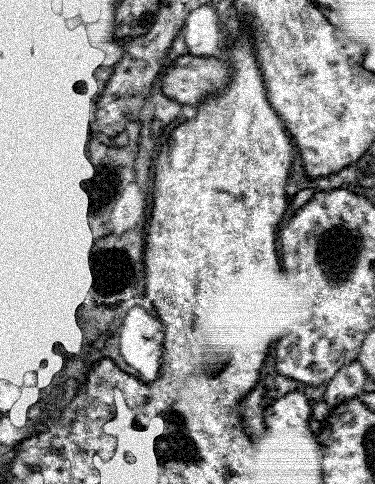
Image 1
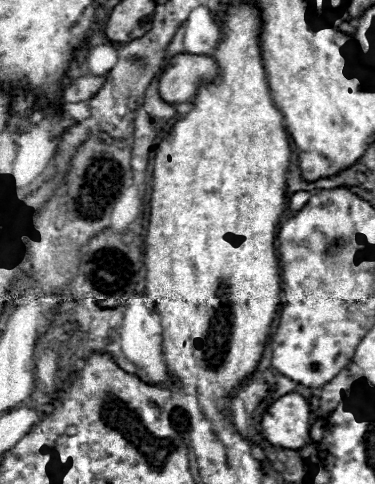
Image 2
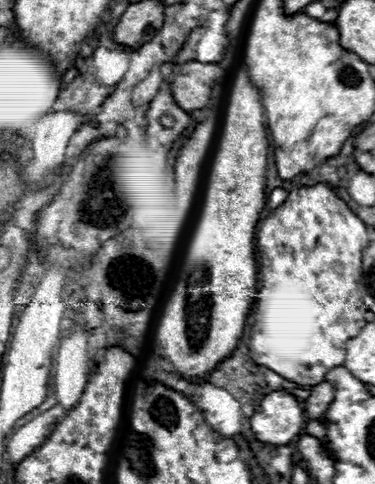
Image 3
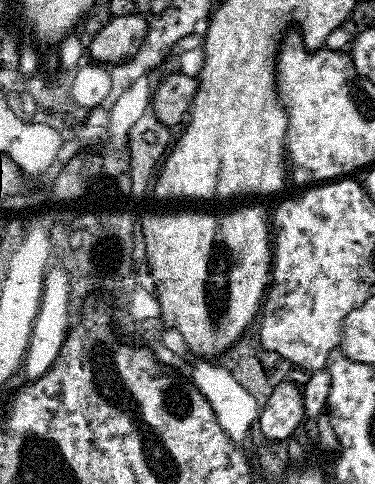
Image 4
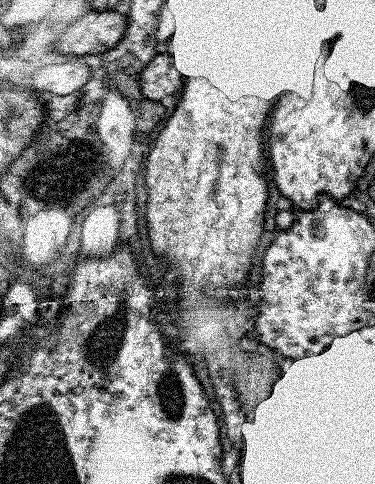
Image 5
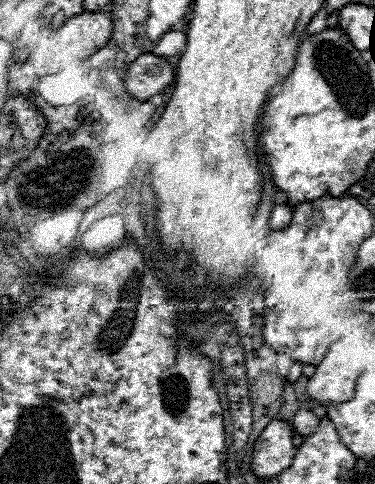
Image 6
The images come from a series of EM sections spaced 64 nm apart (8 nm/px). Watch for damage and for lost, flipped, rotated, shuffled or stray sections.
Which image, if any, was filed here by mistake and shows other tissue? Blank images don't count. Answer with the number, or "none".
none

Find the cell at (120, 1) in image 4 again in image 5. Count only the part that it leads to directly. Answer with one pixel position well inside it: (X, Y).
(110, 0)

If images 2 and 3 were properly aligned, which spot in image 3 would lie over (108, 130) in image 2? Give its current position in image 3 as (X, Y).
(124, 134)

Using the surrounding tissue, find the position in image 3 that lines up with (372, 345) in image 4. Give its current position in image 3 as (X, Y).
(370, 366)

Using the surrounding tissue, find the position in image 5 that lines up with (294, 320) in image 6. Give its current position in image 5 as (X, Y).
(288, 314)

